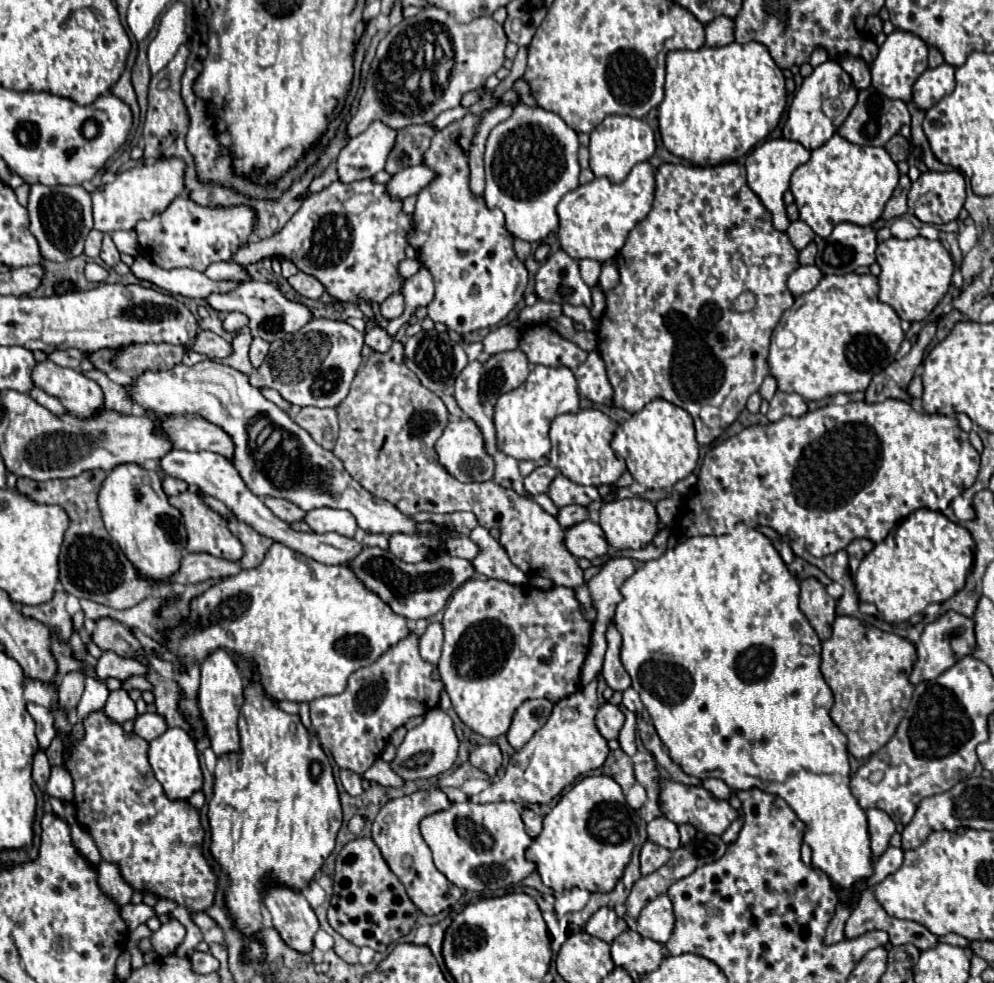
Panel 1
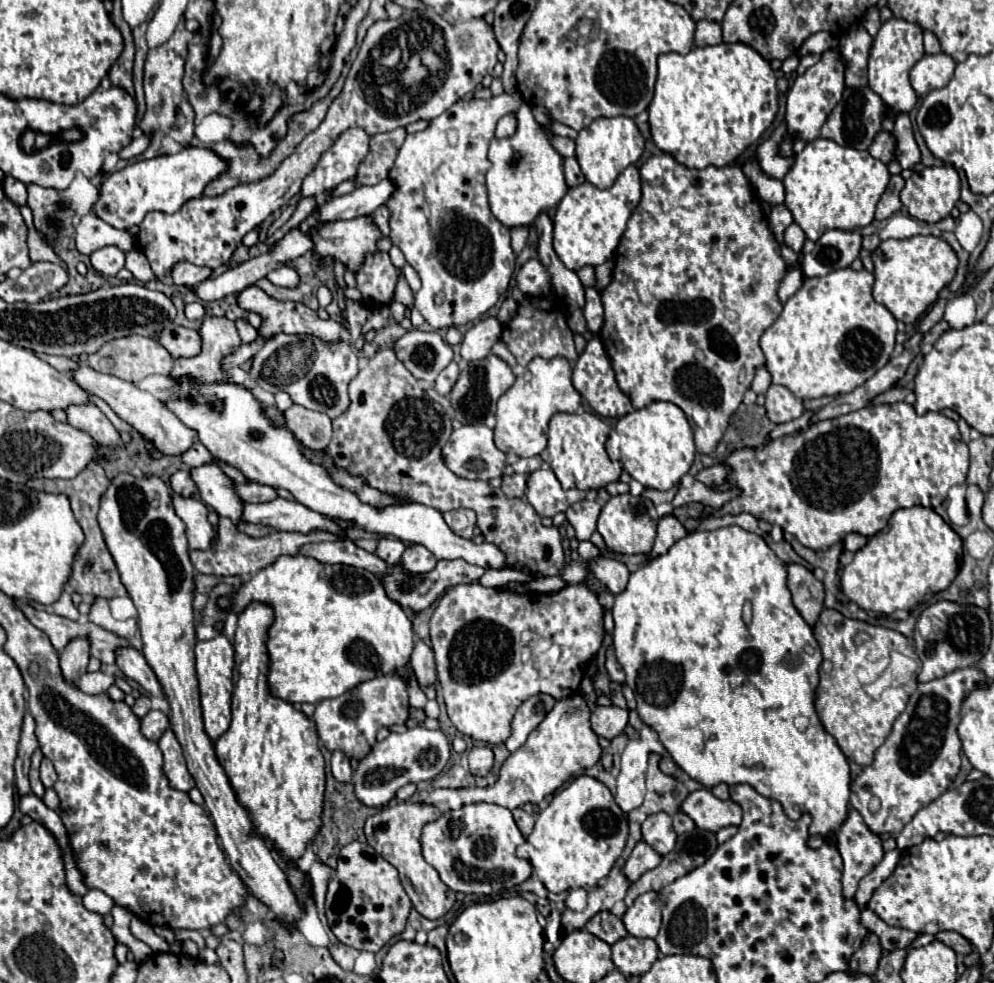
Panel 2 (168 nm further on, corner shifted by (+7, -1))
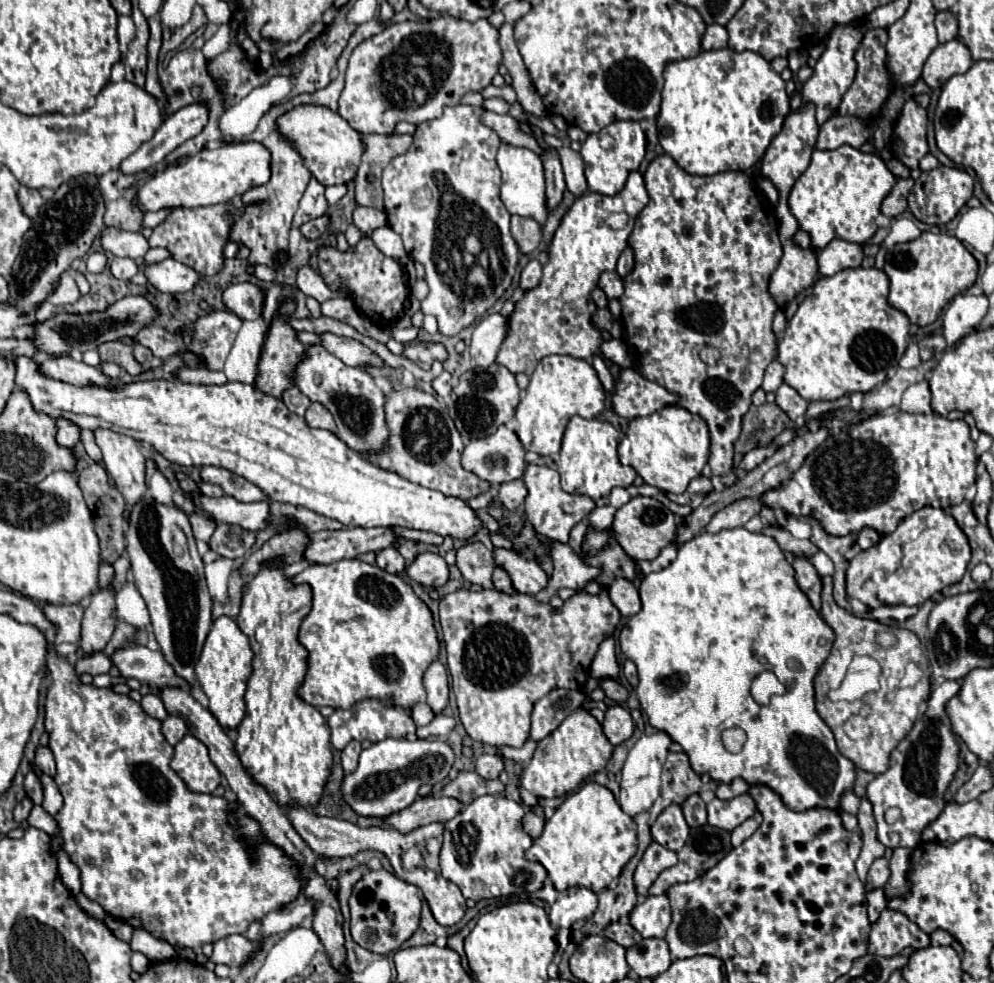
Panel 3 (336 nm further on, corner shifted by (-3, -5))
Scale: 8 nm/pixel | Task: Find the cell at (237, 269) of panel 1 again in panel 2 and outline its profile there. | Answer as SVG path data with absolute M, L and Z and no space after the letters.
M179 263L175 265L175 269L171 271L171 279L175 285L195 285L195 283L201 283L205 279L209 279L213 273L213 269L209 267L197 267L193 263Z

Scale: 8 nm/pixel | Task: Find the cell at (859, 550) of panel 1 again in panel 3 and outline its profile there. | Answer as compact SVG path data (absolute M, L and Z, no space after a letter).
M865 527L863 531L859 531L859 537L857 537L857 543L861 545L861 549L867 549L867 547L873 547L877 541L881 539L881 535L871 529L871 527Z

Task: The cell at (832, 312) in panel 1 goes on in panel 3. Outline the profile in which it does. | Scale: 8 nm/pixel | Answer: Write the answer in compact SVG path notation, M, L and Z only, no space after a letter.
M843 269L831 277L821 277L813 293L807 295L777 347L777 359L785 365L785 383L807 401L835 401L845 393L867 393L893 373L909 343L909 319L903 311L887 303L889 277L881 269Z

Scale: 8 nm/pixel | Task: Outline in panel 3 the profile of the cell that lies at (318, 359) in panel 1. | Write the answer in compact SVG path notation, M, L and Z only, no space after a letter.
M311 345L307 349L307 359L303 359L297 367L295 385L311 401L323 403L333 413L337 423L337 437L345 441L355 453L363 455L363 451L383 451L383 443L387 443L383 403L387 399L365 367L347 367L325 347Z

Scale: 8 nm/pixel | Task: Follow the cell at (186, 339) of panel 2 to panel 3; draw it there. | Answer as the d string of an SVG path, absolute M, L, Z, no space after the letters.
M151 323L151 327L143 327L139 335L135 335L135 341L147 349L153 351L159 359L169 359L177 355L181 349L185 349L185 341L177 333L167 333L163 327Z

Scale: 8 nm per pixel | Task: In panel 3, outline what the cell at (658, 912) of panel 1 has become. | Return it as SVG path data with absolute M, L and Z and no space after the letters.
M647 895L631 911L631 925L641 937L665 937L671 923L671 907L667 895Z

